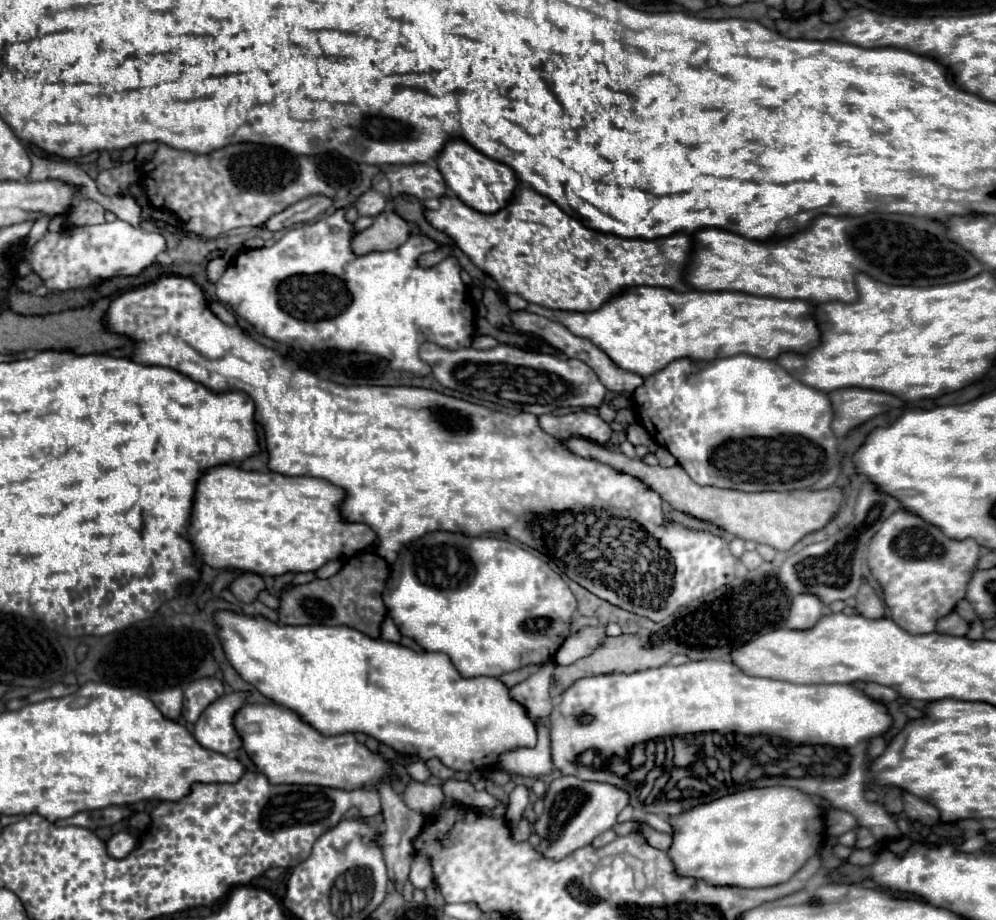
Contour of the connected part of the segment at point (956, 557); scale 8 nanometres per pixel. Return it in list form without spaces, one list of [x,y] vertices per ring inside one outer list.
[[[898,510],[886,518],[868,548],[868,566],[882,584],[892,620],[912,634],[932,632],[936,622],[954,610],[956,602],[966,594],[978,558],[980,546],[974,540],[946,538],[936,526],[908,510]]]

